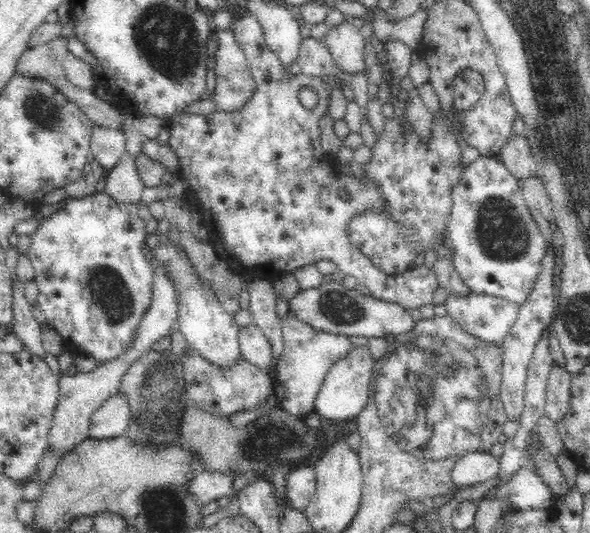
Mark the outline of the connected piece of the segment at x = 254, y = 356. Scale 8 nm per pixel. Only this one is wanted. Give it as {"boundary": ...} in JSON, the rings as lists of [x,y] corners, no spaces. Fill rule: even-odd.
{"boundary":[[[254,323],[240,327],[237,335],[239,353],[249,363],[266,369],[269,363],[269,342],[263,338],[263,332]]]}

